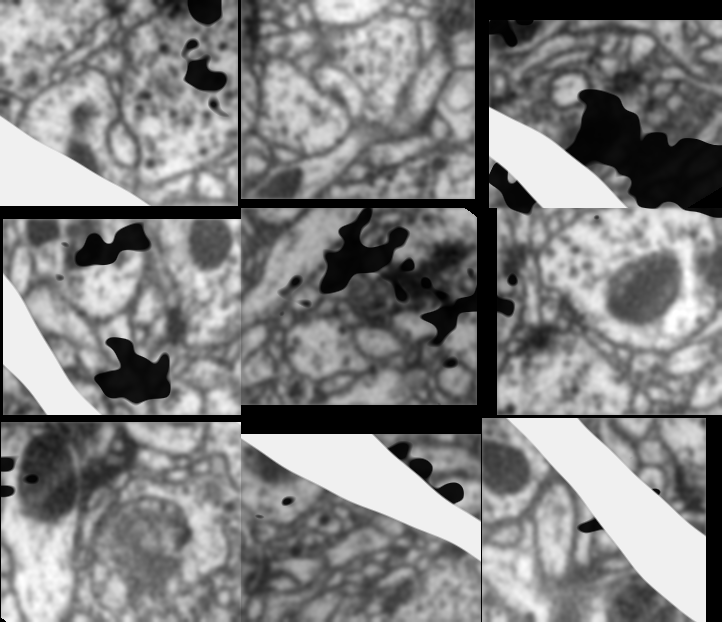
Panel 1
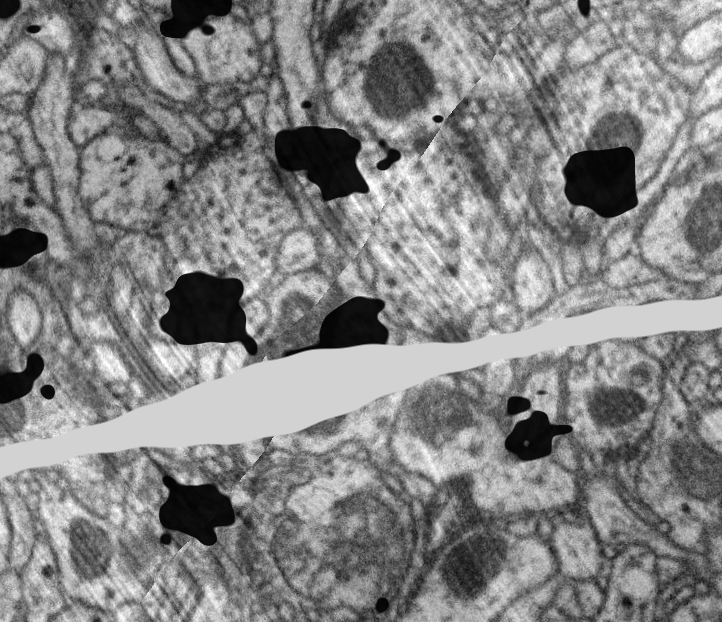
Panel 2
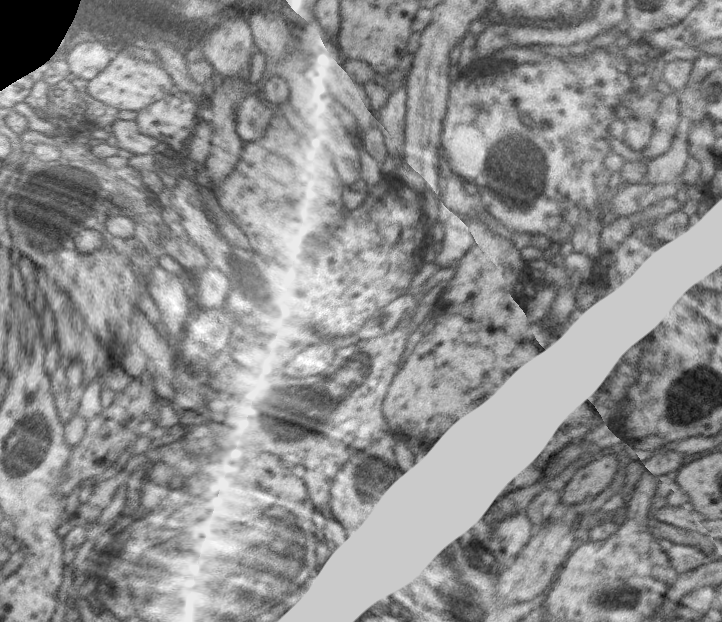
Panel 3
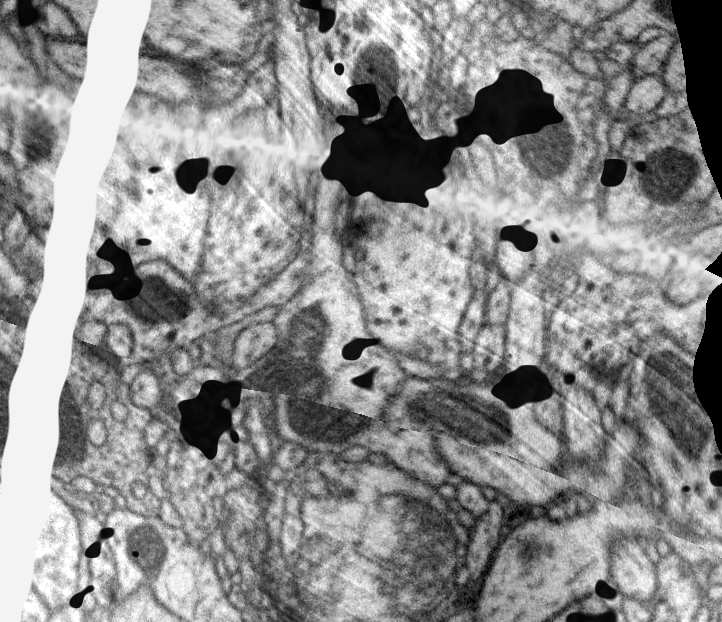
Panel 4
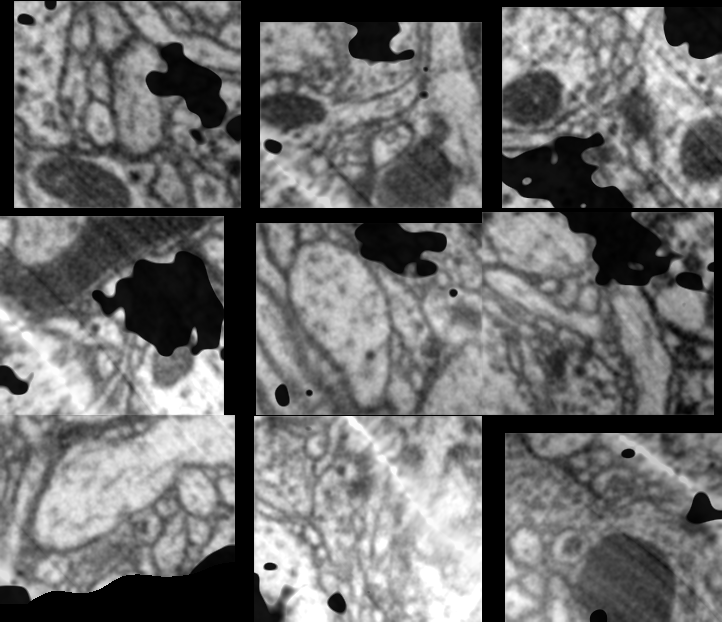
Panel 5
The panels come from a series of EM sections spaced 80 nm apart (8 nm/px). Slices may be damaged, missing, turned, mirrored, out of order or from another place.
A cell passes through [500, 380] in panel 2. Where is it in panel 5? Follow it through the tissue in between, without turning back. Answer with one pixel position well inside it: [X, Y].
[99, 126]

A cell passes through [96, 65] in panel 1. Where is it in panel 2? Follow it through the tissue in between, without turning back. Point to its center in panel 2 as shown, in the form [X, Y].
[299, 252]

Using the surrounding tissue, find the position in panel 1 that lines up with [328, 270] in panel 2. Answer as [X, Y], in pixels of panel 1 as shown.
[86, 57]

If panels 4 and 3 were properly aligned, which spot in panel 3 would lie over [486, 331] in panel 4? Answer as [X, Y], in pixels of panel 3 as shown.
[523, 520]

